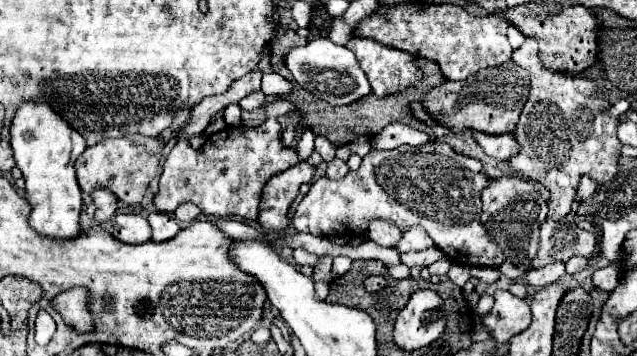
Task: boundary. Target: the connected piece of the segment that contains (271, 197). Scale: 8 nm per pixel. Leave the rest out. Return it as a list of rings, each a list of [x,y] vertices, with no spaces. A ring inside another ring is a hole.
[[[301,161],[295,167],[277,173],[263,187],[263,199],[259,207],[259,223],[267,231],[283,231],[289,223],[287,211],[291,201],[297,197],[299,187],[309,183],[315,175],[315,167]]]

